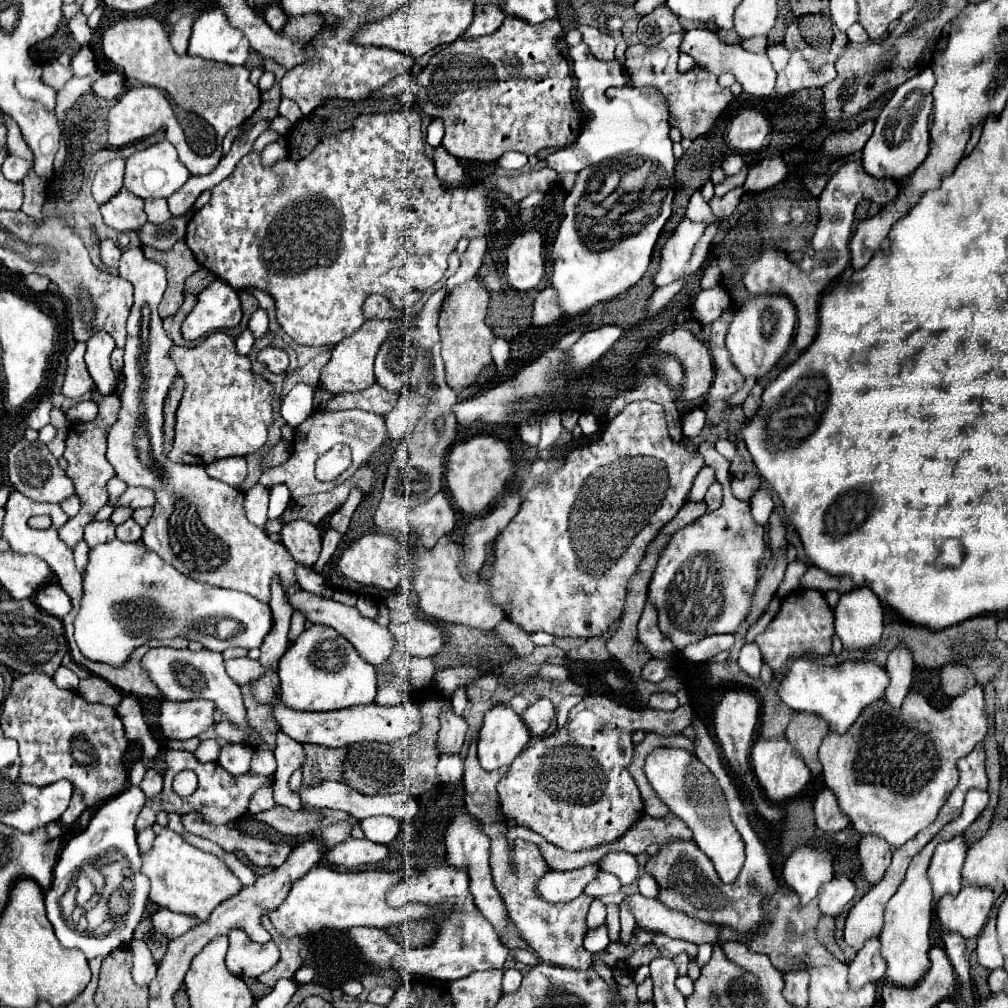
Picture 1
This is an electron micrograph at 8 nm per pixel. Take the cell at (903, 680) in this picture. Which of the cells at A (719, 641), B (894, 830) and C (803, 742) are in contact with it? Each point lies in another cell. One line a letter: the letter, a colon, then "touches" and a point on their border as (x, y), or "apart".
A: apart
B: touches (891, 706)
C: apart

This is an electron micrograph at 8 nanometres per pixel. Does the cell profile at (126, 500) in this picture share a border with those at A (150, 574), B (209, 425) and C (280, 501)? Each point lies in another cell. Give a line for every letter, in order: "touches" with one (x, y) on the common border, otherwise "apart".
A: apart
B: apart
C: apart

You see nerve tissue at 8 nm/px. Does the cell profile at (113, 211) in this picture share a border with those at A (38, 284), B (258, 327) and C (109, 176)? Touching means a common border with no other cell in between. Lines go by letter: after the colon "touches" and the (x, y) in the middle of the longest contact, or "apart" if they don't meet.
A: apart
B: apart
C: touches (112, 197)

